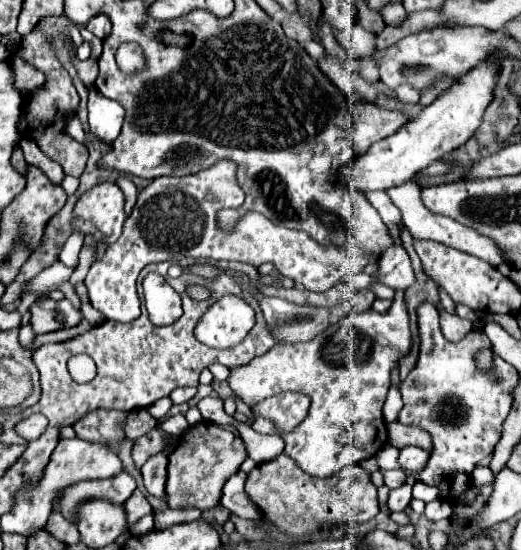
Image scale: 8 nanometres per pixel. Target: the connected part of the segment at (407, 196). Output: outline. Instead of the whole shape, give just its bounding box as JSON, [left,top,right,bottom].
[387,180,505,266]

